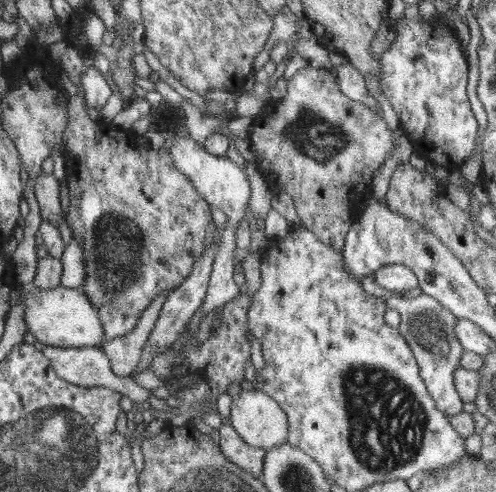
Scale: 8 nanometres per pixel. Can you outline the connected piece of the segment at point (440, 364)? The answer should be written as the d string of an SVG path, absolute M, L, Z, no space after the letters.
M423 293L417 298L401 297L400 294L393 297L386 300L384 304L386 304L386 308L399 312L402 322L400 322L398 330L414 353L420 376L438 411L441 411L448 418L464 411L464 402L454 388L453 375L461 366L461 354L465 351L462 344L458 344L458 338L454 334L457 316L441 306L438 300Z

